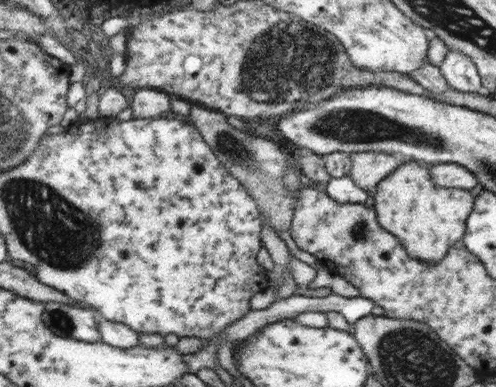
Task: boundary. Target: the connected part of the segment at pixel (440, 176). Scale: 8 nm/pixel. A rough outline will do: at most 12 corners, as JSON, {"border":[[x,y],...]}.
{"border":[[453,163],[427,164],[441,187],[477,190],[479,180]]}

